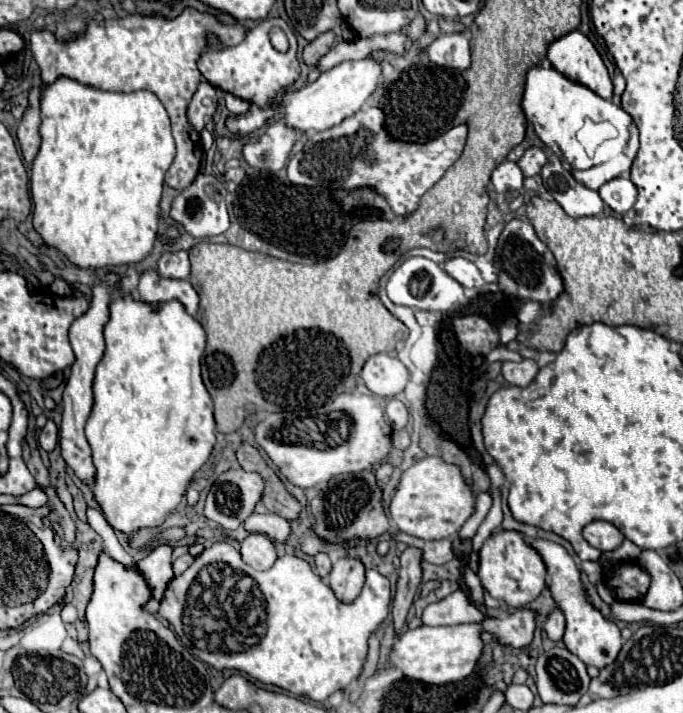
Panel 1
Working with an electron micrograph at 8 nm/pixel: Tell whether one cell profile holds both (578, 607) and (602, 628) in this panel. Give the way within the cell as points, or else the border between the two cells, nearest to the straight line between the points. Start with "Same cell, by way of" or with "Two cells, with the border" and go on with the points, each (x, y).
Same cell, by way of (601, 622)

